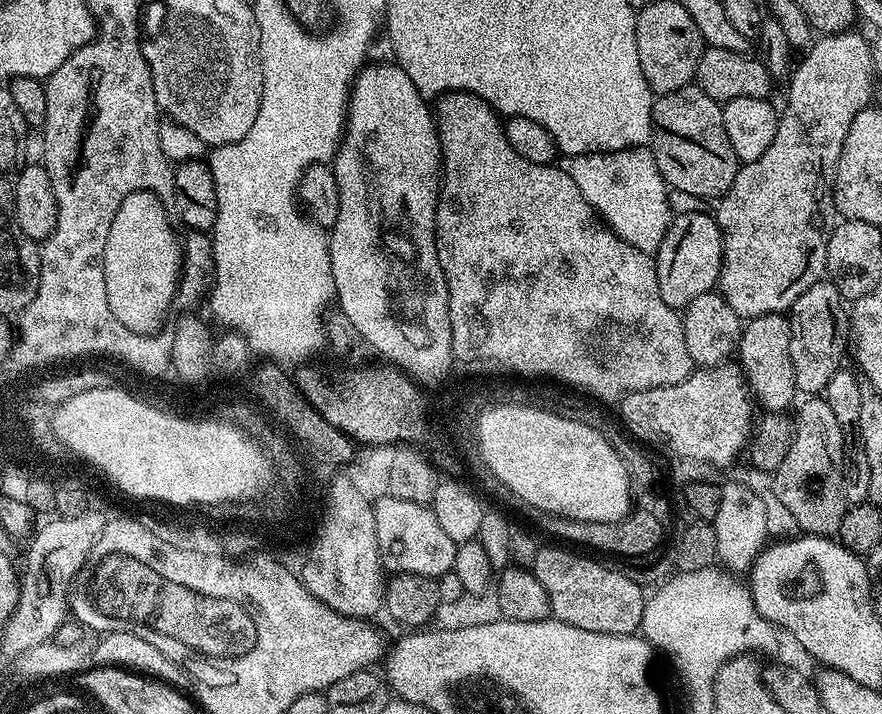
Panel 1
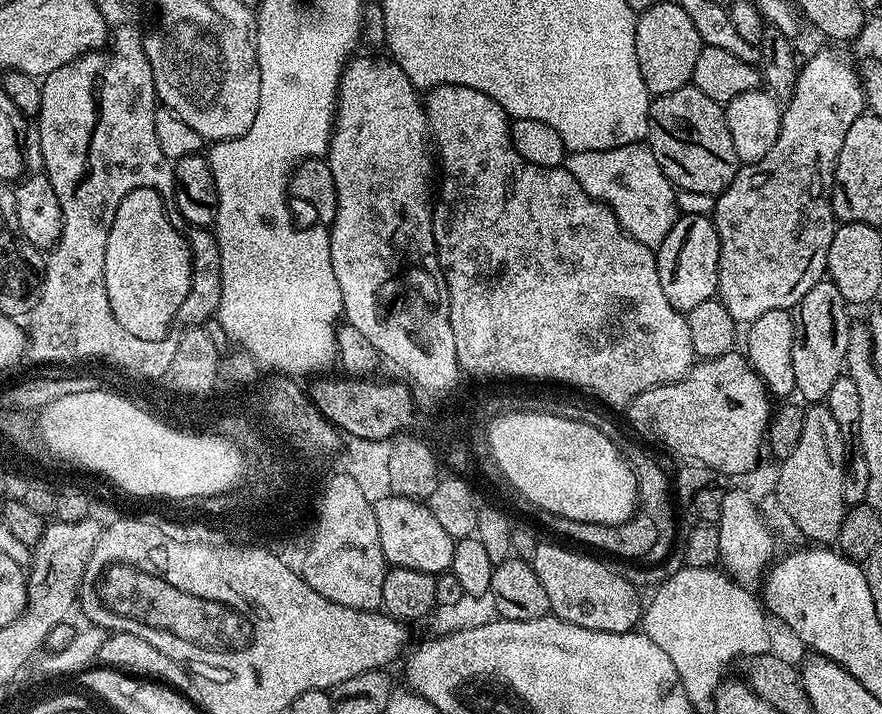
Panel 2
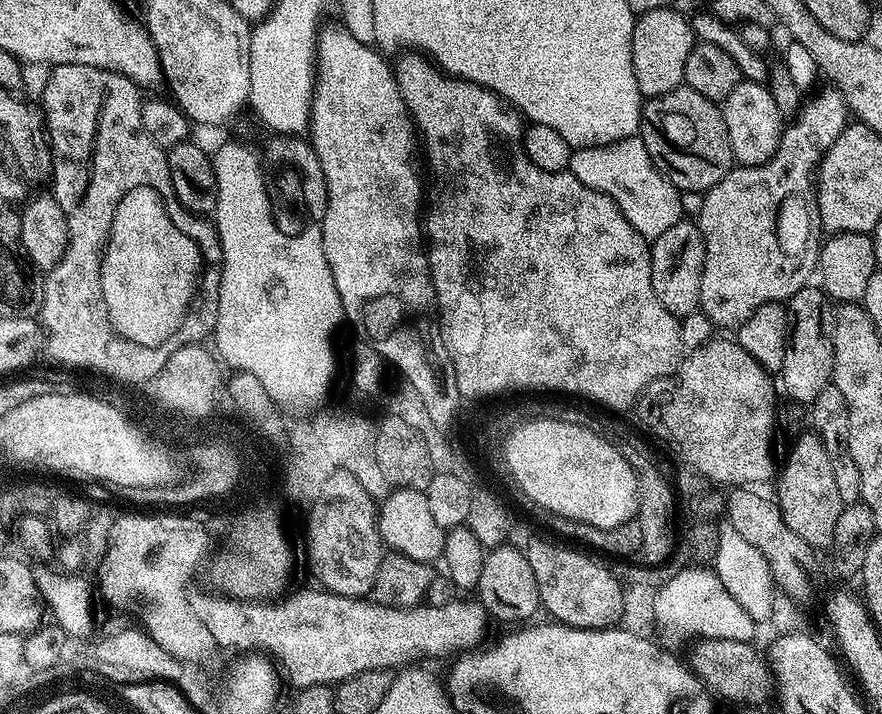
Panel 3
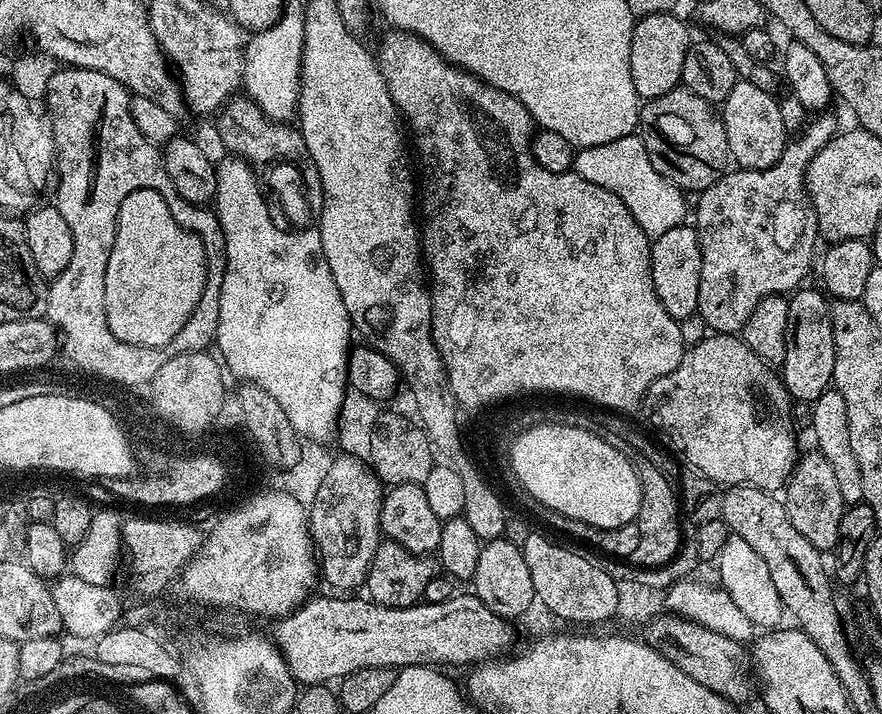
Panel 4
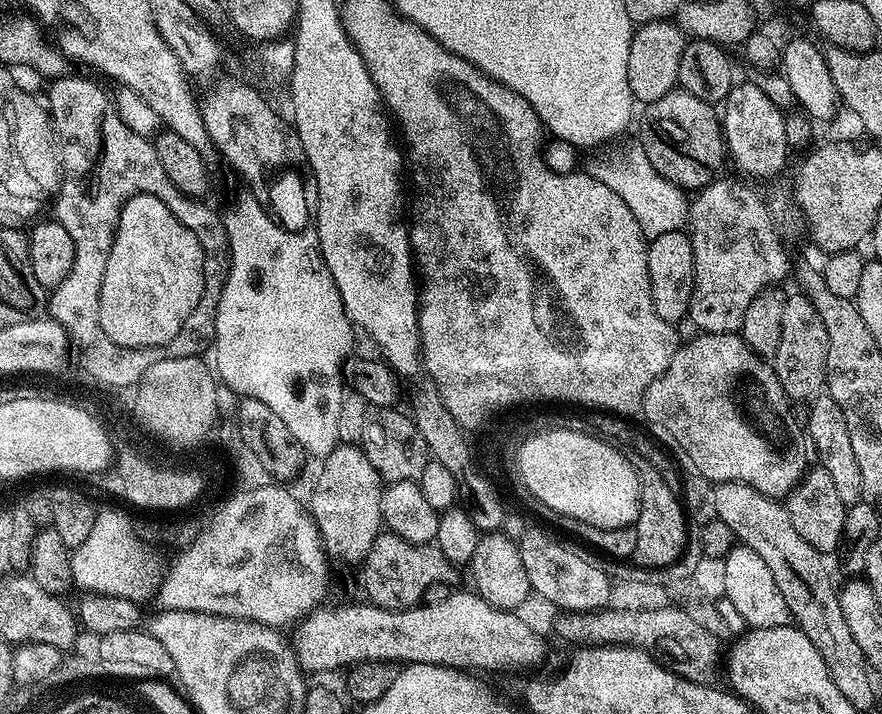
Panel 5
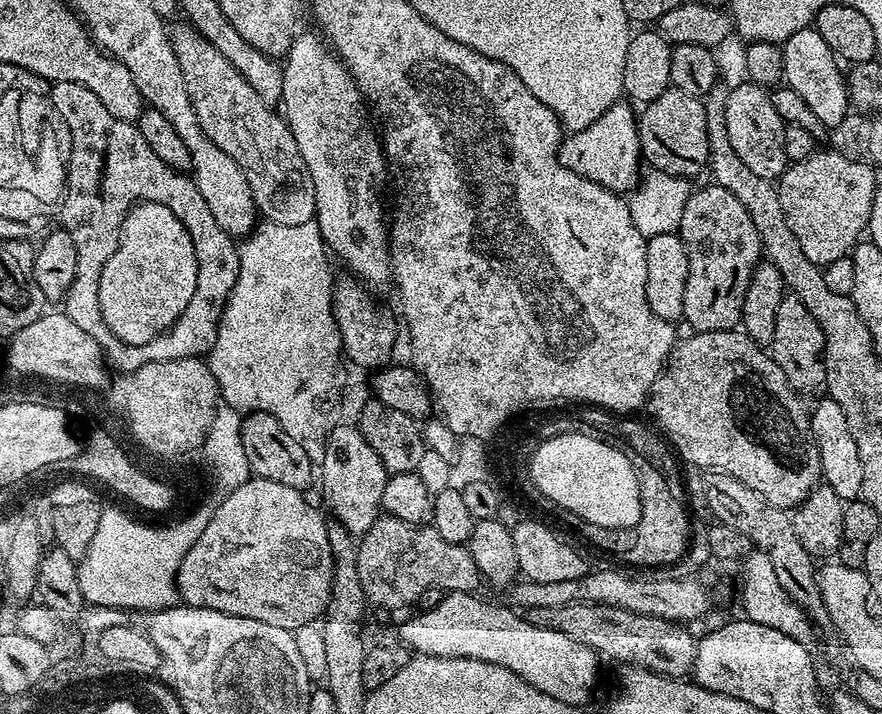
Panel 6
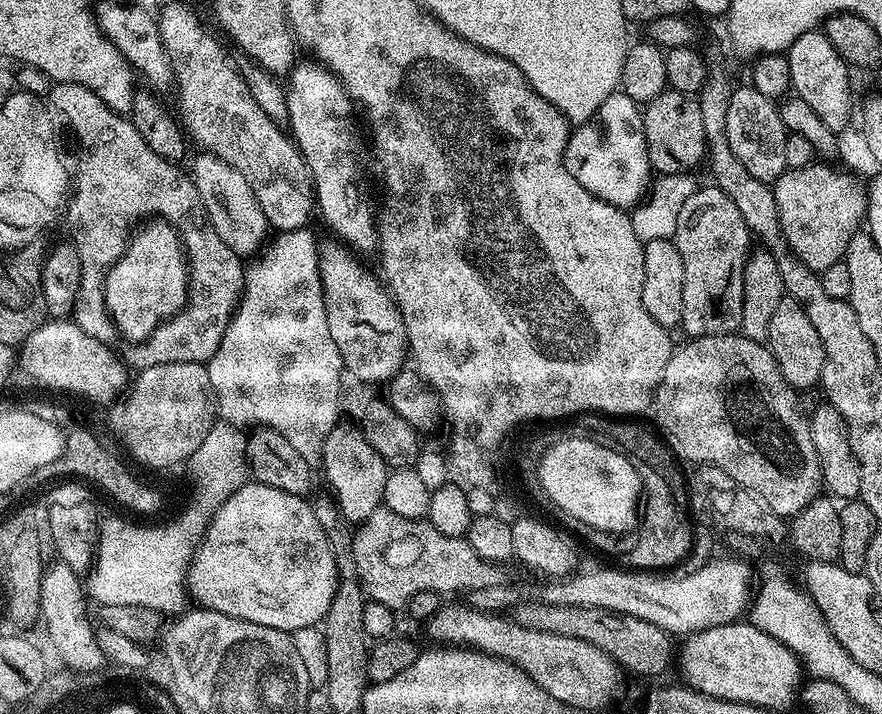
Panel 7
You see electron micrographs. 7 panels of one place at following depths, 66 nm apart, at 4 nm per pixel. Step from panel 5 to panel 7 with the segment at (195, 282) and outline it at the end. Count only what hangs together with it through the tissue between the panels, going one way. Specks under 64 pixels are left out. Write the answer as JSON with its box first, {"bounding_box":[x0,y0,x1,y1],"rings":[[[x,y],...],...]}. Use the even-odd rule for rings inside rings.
{"bounding_box":[104,220,187,342],"rings":[[[161,220],[144,227],[131,237],[122,258],[104,281],[104,300],[117,331],[137,342],[146,340],[157,325],[179,312],[187,300],[186,254],[175,228]]]}

